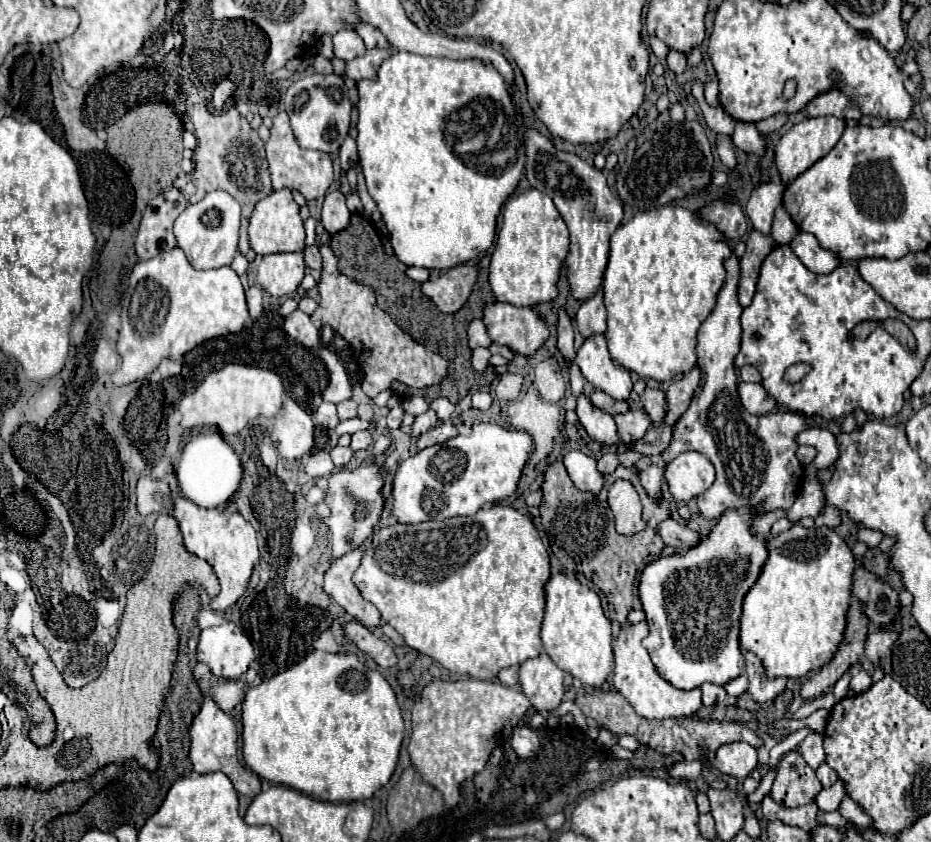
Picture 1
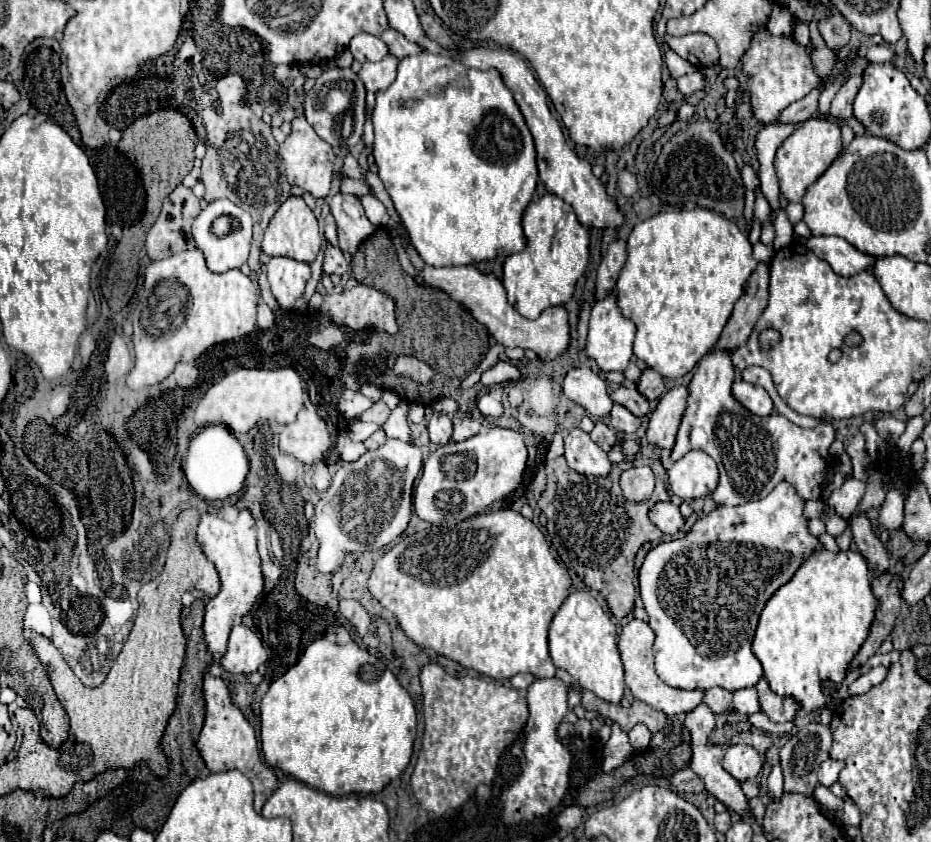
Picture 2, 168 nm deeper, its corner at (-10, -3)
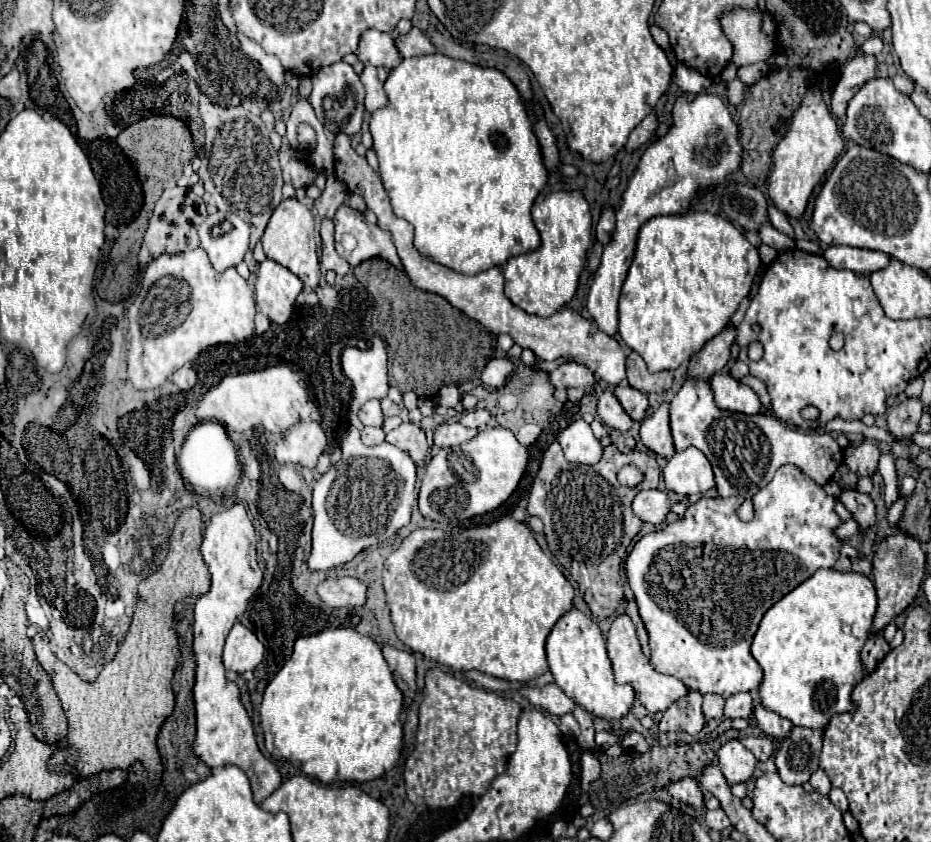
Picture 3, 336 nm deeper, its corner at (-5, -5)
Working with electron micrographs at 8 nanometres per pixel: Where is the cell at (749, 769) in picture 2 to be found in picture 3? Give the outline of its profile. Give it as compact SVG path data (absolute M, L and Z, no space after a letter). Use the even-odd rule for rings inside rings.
M730 740L718 750L718 768L728 784L746 782L754 774L756 758L740 740Z

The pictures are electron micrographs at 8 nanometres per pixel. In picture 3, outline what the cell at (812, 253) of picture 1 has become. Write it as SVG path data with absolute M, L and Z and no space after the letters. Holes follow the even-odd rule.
M830 246L824 252L824 258L834 266L834 268L846 268L856 274L872 274L876 270L882 270L890 264L890 256L884 252L876 250L862 250L862 248L852 248L852 246Z

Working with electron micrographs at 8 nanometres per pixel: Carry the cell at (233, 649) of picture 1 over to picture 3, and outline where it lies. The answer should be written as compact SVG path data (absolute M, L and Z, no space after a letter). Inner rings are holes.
M236 622L226 638L224 646L224 666L226 670L244 674L254 670L264 660L264 646L252 630Z

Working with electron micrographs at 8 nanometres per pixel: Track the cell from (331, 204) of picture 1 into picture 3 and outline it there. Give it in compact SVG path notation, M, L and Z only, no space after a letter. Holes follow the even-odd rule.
M340 206L336 216L336 248L356 248L356 266L374 256L402 268L402 262L396 254L396 246L388 232L378 228L378 224L366 222L364 214L348 206Z

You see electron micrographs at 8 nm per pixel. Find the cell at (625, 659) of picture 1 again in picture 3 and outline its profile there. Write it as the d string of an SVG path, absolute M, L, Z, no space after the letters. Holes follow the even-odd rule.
M620 614L620 616L614 618L614 622L612 622L612 626L610 626L608 634L606 634L606 650L608 650L608 658L612 662L612 668L614 668L616 682L618 684L630 682L634 686L634 690L636 690L636 698L646 706L646 710L650 714L664 712L672 702L686 696L688 688L680 680L676 680L672 676L664 676L664 674L660 674L660 672L656 672L652 668L652 664L648 662L648 658L640 650L636 628L634 628L632 620L626 614Z

